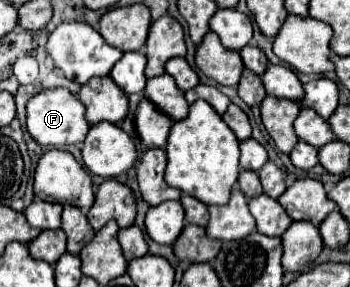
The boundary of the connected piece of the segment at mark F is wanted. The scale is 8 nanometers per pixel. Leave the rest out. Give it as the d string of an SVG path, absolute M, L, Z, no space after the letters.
M46 89L32 97L26 105L28 111L28 133L34 141L40 145L52 145L62 147L66 143L82 143L90 125L86 123L82 103L76 95L72 95L68 89Z

